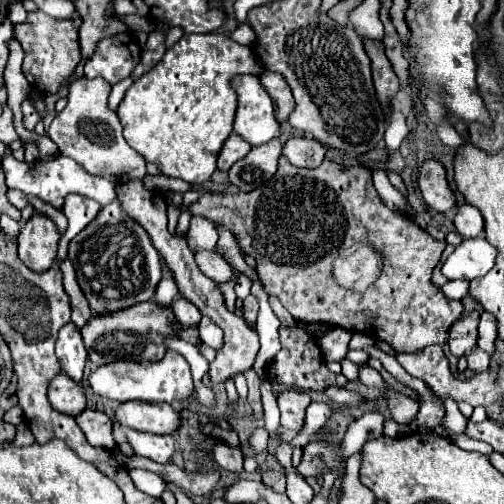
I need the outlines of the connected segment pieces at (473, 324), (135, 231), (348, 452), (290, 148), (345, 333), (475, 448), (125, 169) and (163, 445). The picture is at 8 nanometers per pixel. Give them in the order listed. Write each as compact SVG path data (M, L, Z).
M469 312L463 314L451 328L449 328L449 350L455 358L463 356L467 350L475 348L479 334L477 334L477 326L479 326L479 312Z
M119 200L103 206L97 218L71 240L69 260L73 262L77 282L89 300L91 316L113 314L151 300L163 276L161 256L153 248L149 234L139 222L123 212Z
M367 412L361 418L353 420L343 436L343 444L341 444L341 466L345 466L347 458L361 452L361 446L369 440L369 438L379 438L383 436L383 424L385 424L385 416L381 412Z
M291 138L283 146L283 154L293 166L317 168L325 158L327 148L313 138Z
M335 328L333 332L327 332L325 336L319 338L319 346L323 350L323 356L325 360L345 360L345 350L349 346L349 340L351 340L351 334L349 330L341 330L341 328Z
M455 436L453 442L463 448L463 450L471 450L471 452L481 452L485 456L489 456L493 452L493 448L487 444L487 442L481 442L481 440L473 440L473 438L467 438L467 436Z
M79 78L69 86L67 106L59 112L51 126L49 138L59 146L59 152L81 162L89 174L103 178L113 178L113 182L129 182L145 178L145 160L137 154L121 134L121 122L117 112L111 112L107 106L111 86L103 78Z
M127 430L127 442L133 446L137 456L151 458L155 462L171 462L173 456L173 438L171 436L157 436L149 432Z

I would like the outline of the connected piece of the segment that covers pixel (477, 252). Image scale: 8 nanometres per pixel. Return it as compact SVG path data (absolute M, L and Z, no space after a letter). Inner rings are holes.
M477 236L473 240L463 240L445 260L441 272L449 280L465 278L475 280L485 276L495 266L497 248L491 246L485 236Z

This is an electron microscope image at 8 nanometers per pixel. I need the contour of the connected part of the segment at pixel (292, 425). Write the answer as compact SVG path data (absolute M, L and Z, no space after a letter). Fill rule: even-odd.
M287 390L277 398L281 410L281 426L287 430L303 430L305 426L305 410L311 404L309 394L299 390Z

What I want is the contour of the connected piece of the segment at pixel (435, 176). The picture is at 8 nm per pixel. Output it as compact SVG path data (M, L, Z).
M427 160L421 166L421 194L423 200L437 212L447 212L455 206L455 194L447 184L447 174L441 162Z

